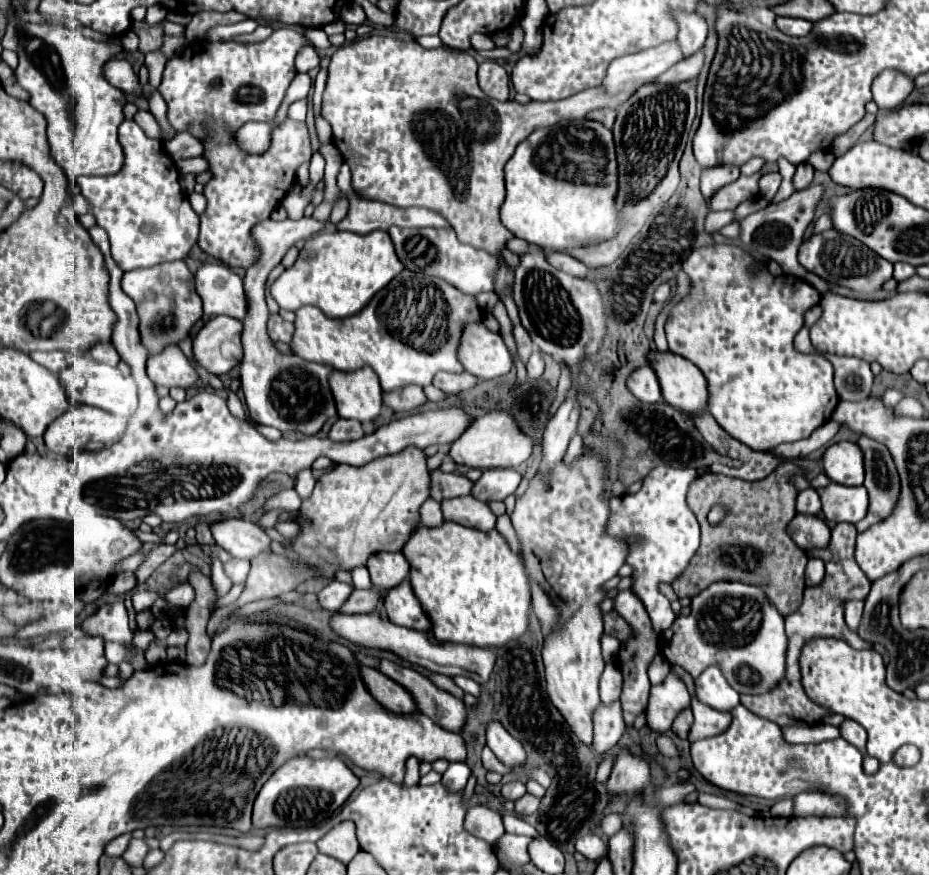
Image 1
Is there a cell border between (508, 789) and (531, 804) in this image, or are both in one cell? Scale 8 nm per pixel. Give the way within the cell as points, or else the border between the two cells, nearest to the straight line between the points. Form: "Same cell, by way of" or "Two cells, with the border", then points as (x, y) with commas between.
Two cells, with the border (512, 804), (515, 801), (517, 801), (517, 799), (520, 799), (523, 795), (525, 795), (525, 793), (528, 792)

